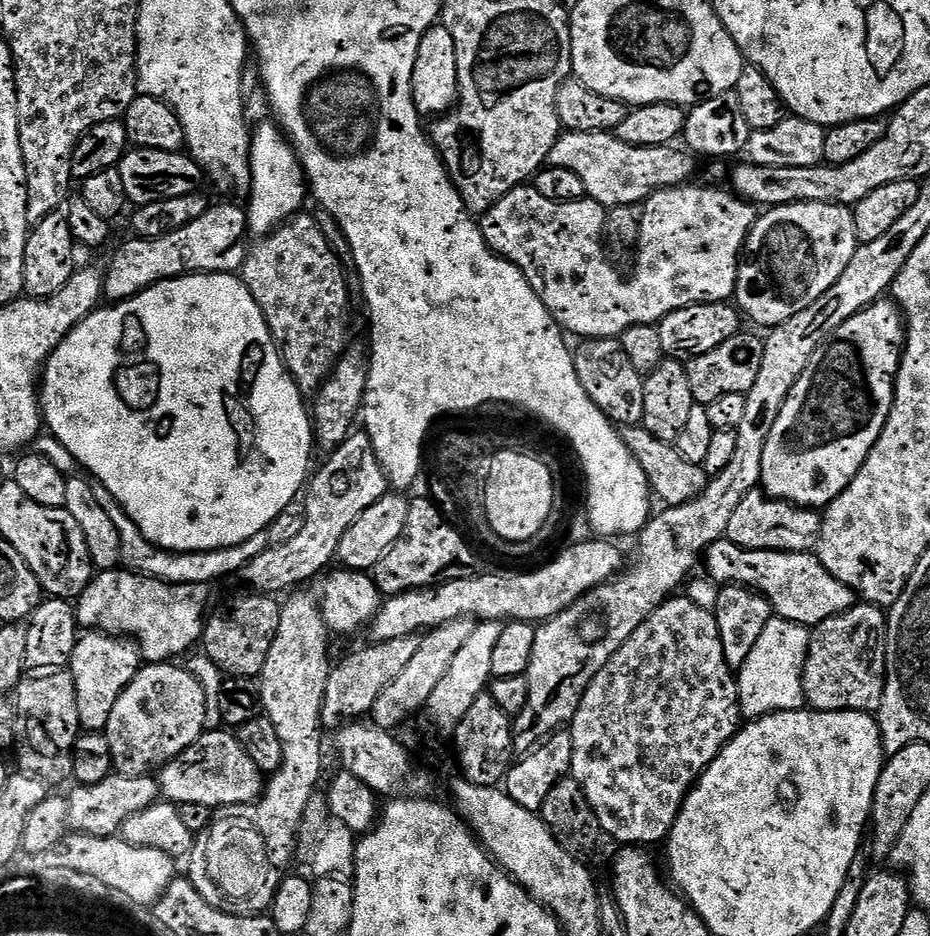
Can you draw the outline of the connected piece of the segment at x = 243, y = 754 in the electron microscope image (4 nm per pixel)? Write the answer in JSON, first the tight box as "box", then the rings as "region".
{"box":[158,731,262,810],"region":[[[205,731],[181,756],[167,761],[158,775],[158,788],[165,801],[177,806],[201,804],[213,810],[233,804],[250,804],[262,795],[262,771],[232,732]]]}

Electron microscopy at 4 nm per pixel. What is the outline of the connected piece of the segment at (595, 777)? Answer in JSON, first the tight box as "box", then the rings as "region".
{"box":[570,598,742,846],"region":[[[669,598],[663,604],[630,634],[630,638],[598,670],[594,682],[586,690],[582,702],[578,706],[578,714],[574,714],[570,725],[570,731],[574,738],[574,762],[570,773],[571,779],[579,782],[582,790],[586,794],[590,806],[596,811],[596,817],[600,823],[601,829],[608,832],[617,840],[620,846],[648,846],[644,844],[656,844],[665,839],[672,827],[676,824],[676,818],[680,814],[680,809],[684,807],[684,801],[688,799],[688,793],[692,791],[697,780],[703,776],[705,770],[716,761],[717,754],[725,748],[729,742],[736,736],[742,727],[742,717],[740,715],[740,686],[738,676],[734,669],[726,662],[726,654],[722,652],[722,638],[718,632],[718,622],[711,611],[703,609],[702,606],[696,606],[694,602],[687,598]]]}

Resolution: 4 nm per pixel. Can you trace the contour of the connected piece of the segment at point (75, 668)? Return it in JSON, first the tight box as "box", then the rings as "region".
{"box":[70,630,142,733],"region":[[[100,630],[89,631],[92,632],[89,636],[81,635],[77,639],[70,665],[72,681],[76,687],[78,718],[85,733],[103,733],[107,729],[114,702],[118,702],[124,688],[136,677],[142,664],[142,653],[135,643],[115,635],[103,636],[96,631]]]}

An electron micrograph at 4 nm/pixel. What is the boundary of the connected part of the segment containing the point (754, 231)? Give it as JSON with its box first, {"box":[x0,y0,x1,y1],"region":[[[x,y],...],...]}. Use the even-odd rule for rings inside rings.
{"box":[735,202,857,330],"region":[[[798,202],[761,211],[744,244],[735,303],[747,319],[749,316],[754,323],[765,324],[765,329],[771,330],[818,302],[842,278],[842,270],[850,266],[857,247],[851,207]],[[760,276],[772,288],[760,288]]]}

